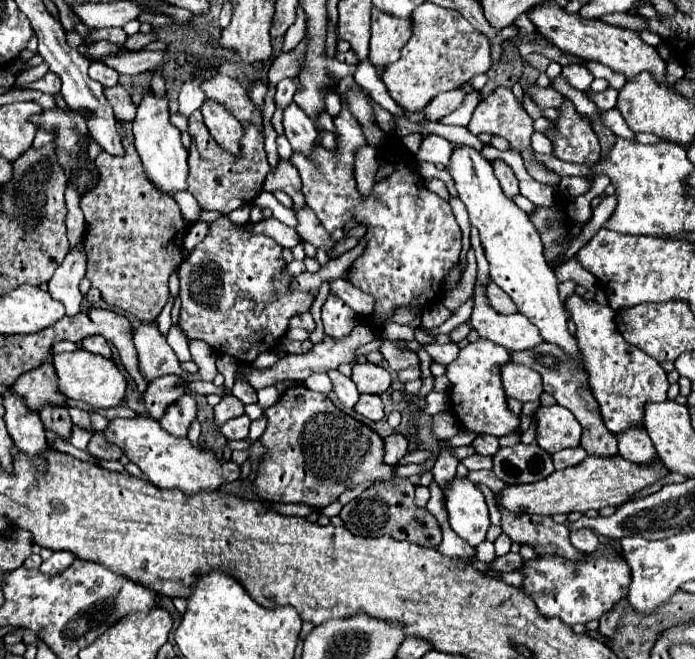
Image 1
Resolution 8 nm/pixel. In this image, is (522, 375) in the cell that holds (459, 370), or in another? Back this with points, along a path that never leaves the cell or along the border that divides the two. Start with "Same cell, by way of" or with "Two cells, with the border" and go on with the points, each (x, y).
Two cells, with the border (506, 397), (505, 389), (503, 388), (500, 377), (500, 367), (505, 362), (508, 362), (510, 359)

